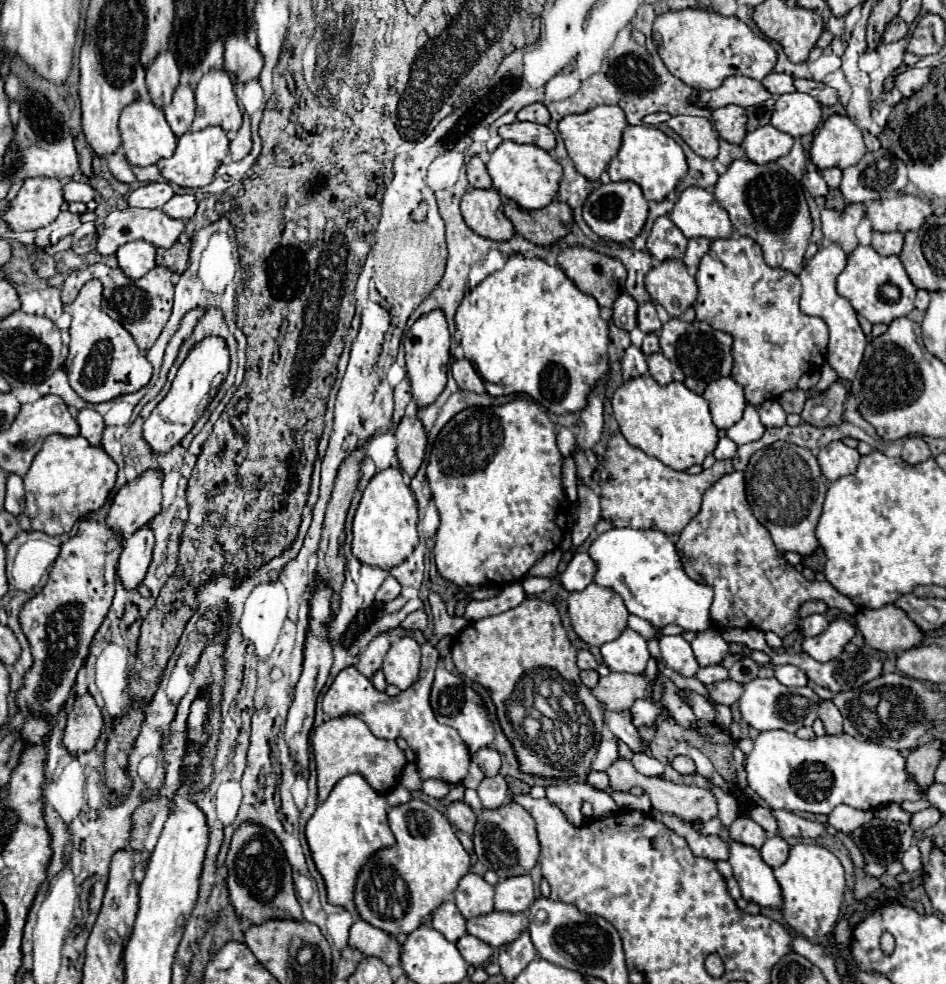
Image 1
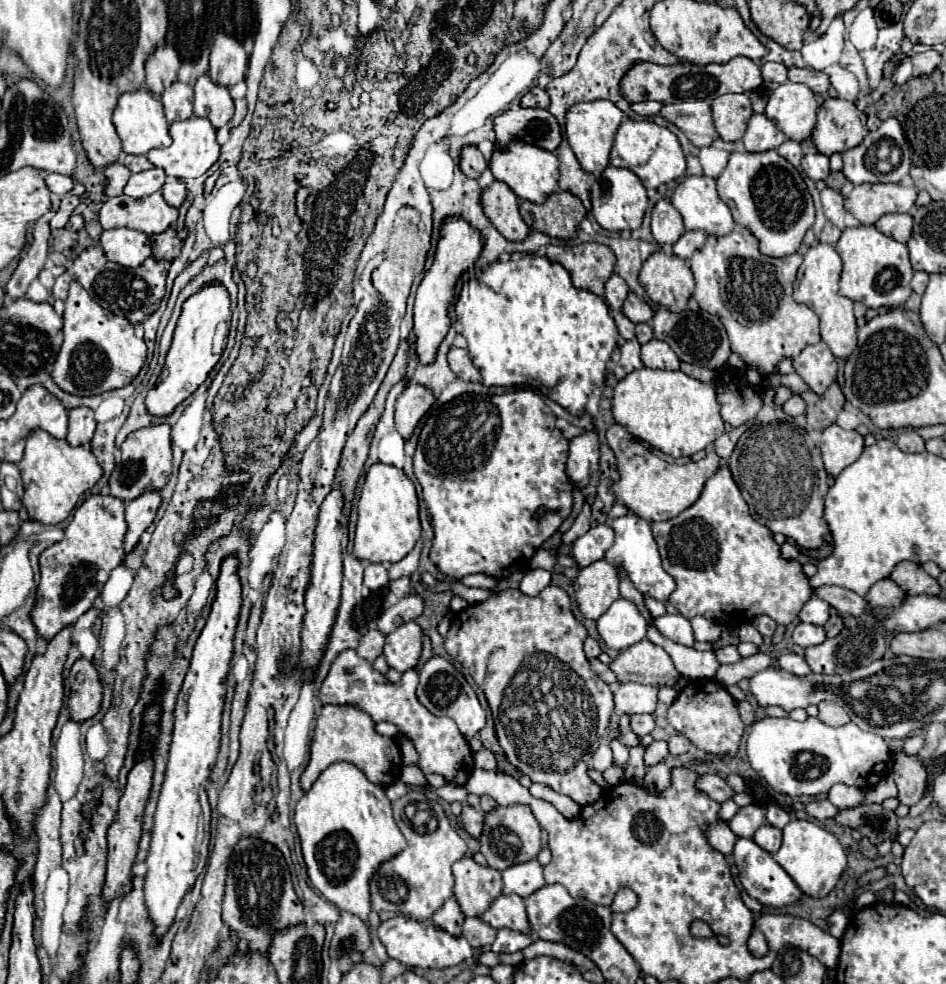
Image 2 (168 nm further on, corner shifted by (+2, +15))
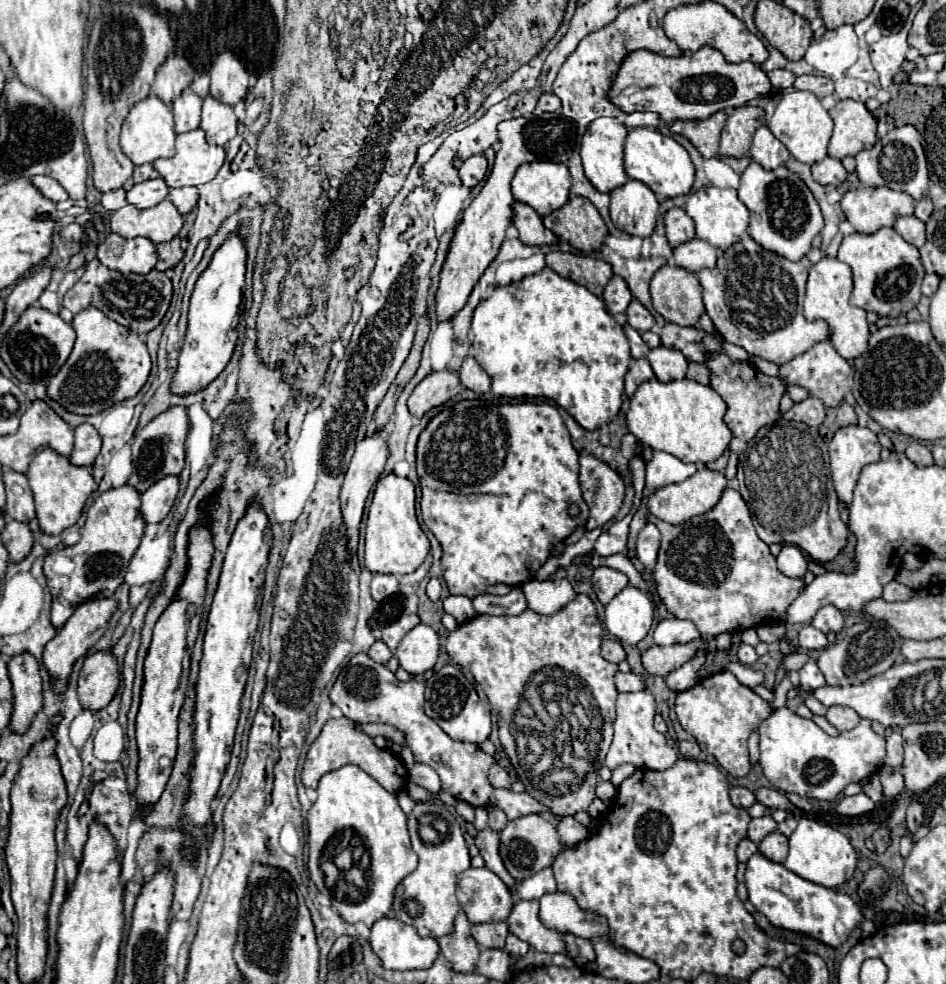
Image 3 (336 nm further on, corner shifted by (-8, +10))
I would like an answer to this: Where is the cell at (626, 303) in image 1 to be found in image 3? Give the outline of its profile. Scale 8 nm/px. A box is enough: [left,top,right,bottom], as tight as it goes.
[602,276,632,316]

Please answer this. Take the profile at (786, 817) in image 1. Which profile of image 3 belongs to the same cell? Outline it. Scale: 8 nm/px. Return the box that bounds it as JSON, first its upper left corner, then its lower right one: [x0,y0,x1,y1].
[836,794,874,816]

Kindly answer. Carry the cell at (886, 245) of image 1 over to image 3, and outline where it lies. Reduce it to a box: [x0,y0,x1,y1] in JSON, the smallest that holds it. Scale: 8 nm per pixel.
[894,216,926,248]

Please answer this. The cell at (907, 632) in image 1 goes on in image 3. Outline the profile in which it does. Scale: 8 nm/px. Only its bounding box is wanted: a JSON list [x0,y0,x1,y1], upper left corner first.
[882,582,912,602]

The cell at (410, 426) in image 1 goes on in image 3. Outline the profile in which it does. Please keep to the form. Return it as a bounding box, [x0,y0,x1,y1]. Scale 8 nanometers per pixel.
[408,370,460,418]

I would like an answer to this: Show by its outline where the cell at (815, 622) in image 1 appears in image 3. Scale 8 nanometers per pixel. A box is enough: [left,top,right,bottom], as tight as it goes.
[812,606,844,634]

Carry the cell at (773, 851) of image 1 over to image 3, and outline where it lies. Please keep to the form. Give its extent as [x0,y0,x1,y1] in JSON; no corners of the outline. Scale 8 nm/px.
[758,832,788,862]

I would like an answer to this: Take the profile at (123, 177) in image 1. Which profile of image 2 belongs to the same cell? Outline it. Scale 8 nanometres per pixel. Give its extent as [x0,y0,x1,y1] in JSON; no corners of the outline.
[104,161,132,197]

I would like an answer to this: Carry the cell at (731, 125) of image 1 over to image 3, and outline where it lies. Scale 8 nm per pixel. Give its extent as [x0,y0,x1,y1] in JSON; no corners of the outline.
[718,106,764,158]

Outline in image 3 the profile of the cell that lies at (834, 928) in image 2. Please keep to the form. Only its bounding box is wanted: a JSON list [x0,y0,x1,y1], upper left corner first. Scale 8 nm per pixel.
[746,854,876,948]

